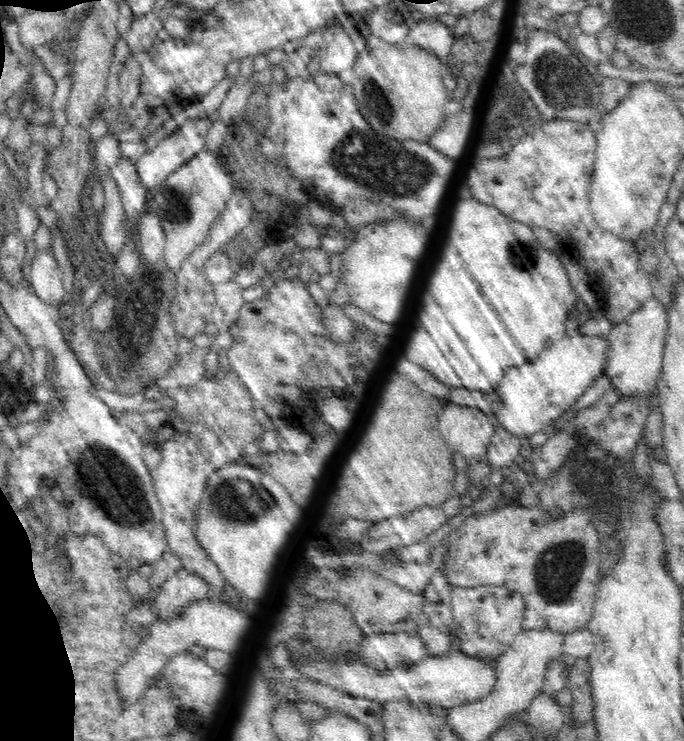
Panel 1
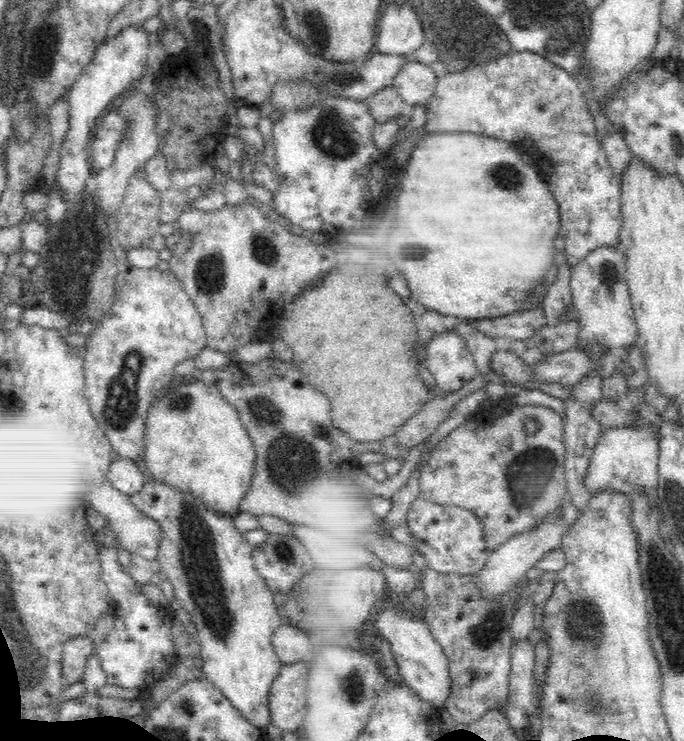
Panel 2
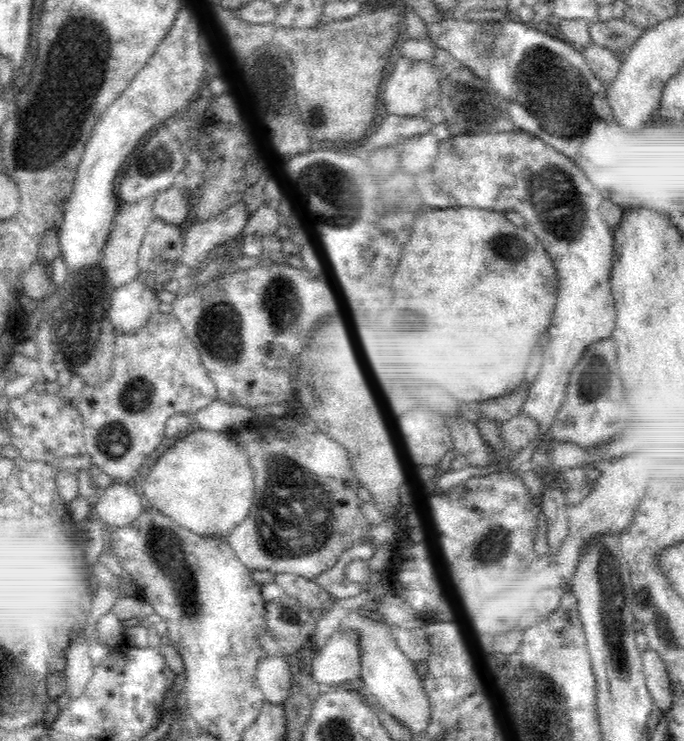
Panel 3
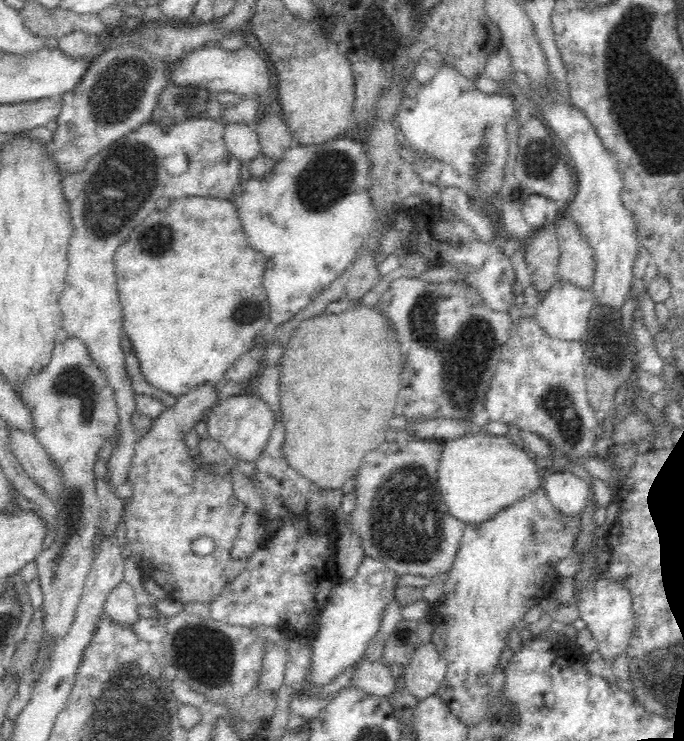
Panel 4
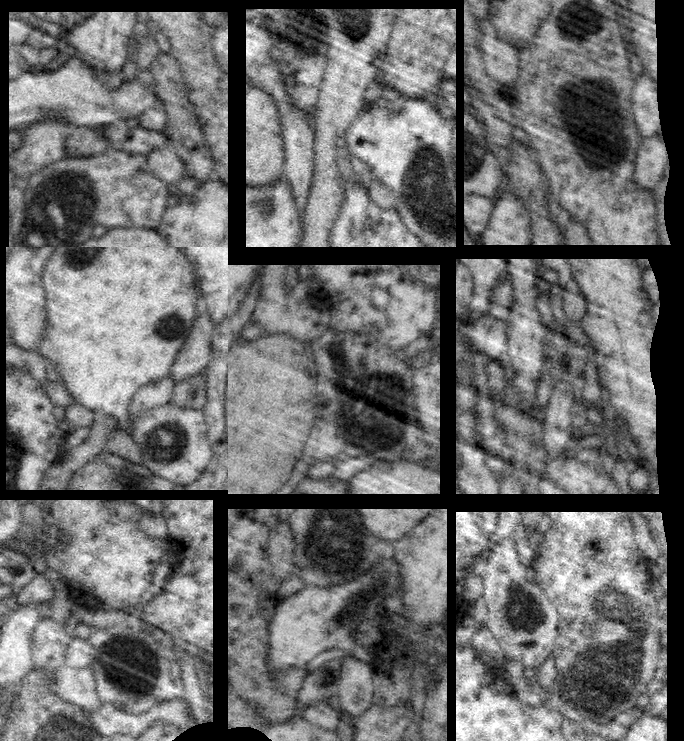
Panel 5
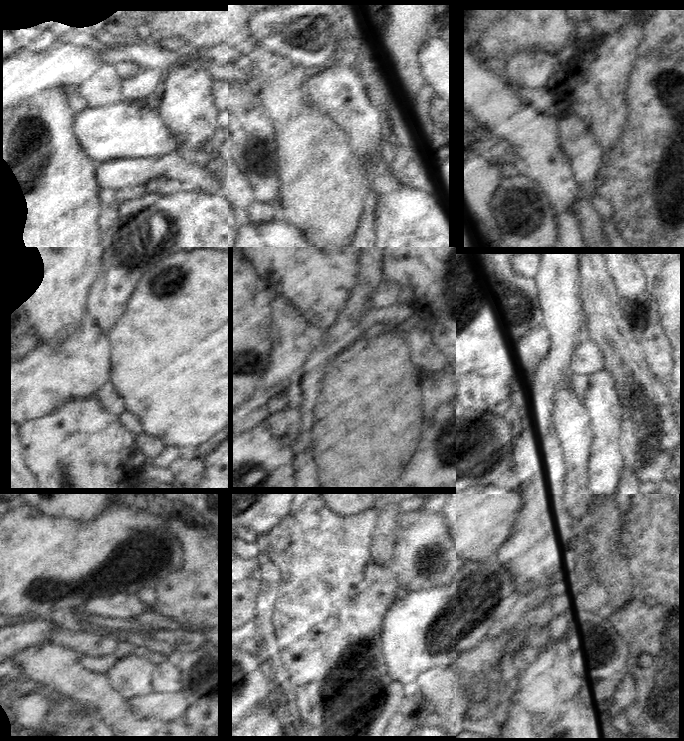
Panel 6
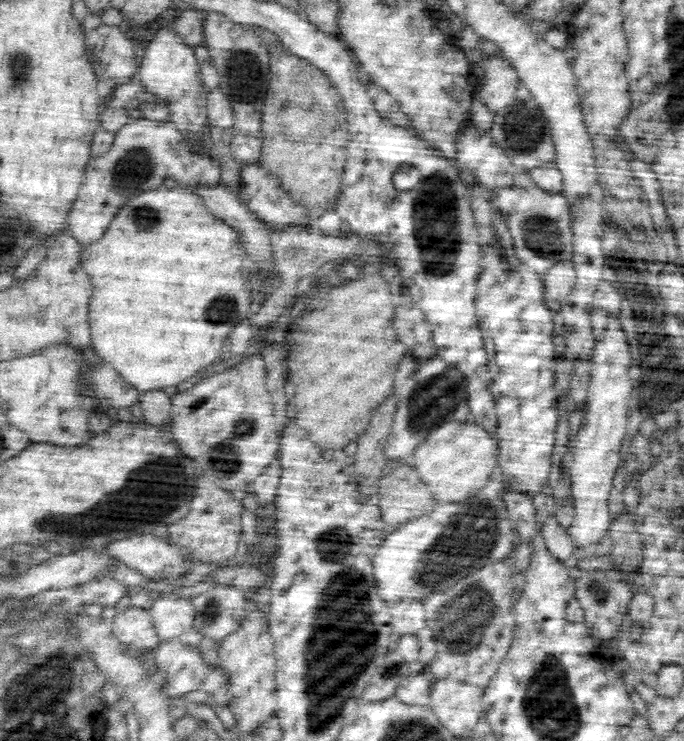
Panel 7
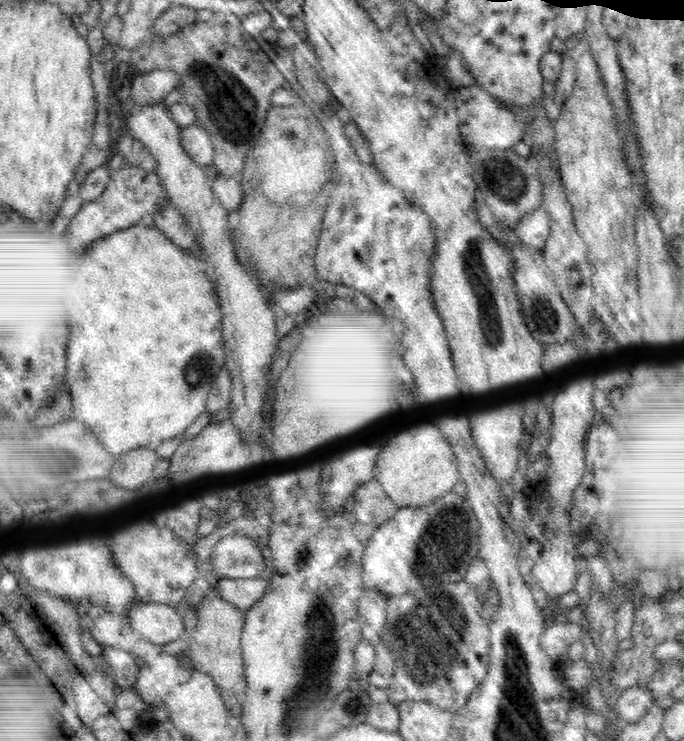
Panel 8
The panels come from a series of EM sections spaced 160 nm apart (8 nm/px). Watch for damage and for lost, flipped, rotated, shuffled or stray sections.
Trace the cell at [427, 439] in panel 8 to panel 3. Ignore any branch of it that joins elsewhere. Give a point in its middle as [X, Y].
[202, 482]

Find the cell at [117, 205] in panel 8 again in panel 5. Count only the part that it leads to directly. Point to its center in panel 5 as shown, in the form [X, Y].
[62, 203]

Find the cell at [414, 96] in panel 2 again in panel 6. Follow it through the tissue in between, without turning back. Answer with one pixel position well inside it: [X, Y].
[230, 184]

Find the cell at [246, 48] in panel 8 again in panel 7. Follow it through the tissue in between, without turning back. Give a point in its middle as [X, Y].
[243, 62]

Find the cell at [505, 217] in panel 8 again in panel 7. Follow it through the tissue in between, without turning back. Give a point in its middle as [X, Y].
[522, 133]

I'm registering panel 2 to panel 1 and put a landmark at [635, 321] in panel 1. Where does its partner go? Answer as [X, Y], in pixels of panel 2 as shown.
[607, 239]

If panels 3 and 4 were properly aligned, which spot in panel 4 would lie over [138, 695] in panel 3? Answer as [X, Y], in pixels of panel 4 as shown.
[552, 698]

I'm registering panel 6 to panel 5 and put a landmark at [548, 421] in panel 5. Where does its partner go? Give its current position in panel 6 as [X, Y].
[627, 470]

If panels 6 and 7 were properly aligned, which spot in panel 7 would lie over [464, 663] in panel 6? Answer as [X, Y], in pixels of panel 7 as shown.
[451, 610]

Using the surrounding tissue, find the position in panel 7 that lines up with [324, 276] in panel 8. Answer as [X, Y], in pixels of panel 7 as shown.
[339, 221]

